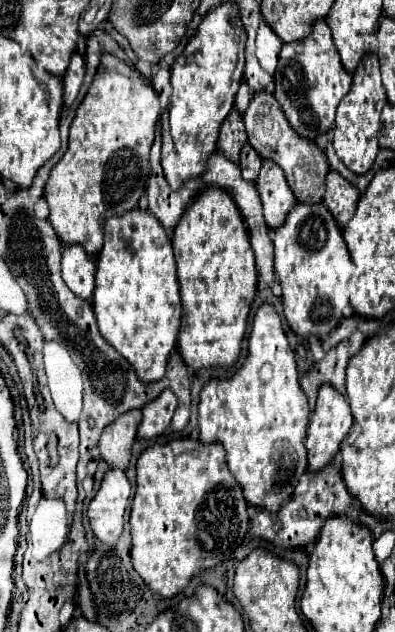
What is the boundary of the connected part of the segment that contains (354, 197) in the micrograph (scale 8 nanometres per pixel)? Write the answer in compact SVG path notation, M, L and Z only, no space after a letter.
M329 170L323 202L331 210L339 226L345 226L351 220L357 208L357 200L359 200L359 190L353 184L349 184L339 172Z

